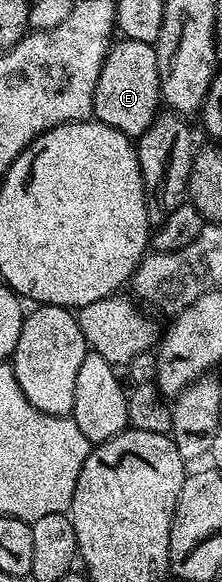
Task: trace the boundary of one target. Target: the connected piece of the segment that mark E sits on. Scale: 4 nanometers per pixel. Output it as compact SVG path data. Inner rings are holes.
M121 38L113 42L108 50L108 55L102 65L102 73L98 73L98 85L94 89L94 105L92 114L99 122L118 129L122 134L129 137L139 137L150 129L150 125L156 120L161 110L162 100L160 97L160 78L158 77L158 57L155 46L146 41L134 41L133 39Z

